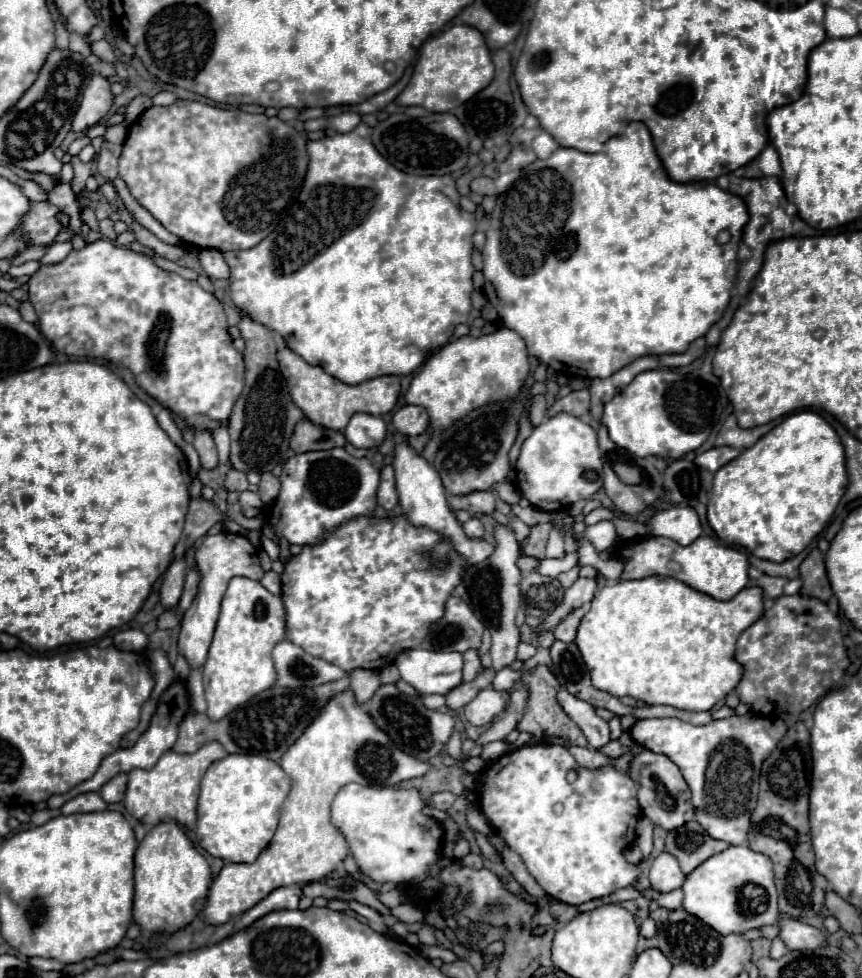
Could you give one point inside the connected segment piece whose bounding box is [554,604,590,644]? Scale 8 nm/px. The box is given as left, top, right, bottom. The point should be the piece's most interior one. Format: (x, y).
(566, 632)

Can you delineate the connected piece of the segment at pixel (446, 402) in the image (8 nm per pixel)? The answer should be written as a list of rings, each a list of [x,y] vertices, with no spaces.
[[[500,328],[492,334],[472,338],[462,336],[440,348],[422,370],[414,376],[406,402],[416,402],[424,406],[430,414],[430,424],[440,432],[452,422],[460,420],[468,410],[484,406],[484,402],[496,402],[514,398],[520,392],[524,378],[528,376],[528,352],[524,340],[508,328]]]

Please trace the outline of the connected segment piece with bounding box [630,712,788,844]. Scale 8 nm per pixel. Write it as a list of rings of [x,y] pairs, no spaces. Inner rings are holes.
[[[744,714],[712,720],[694,726],[680,718],[642,718],[630,728],[630,736],[642,748],[668,756],[682,772],[692,790],[696,820],[716,840],[728,844],[744,844],[748,836],[750,816],[758,802],[758,780],[762,762],[778,746],[786,734],[786,724],[760,716]]]

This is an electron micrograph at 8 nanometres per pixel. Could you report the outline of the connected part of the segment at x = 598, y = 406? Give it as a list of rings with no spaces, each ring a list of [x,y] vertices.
[[[594,378],[588,390],[592,396],[592,414],[602,414],[604,404],[608,404],[616,394],[616,388],[610,378]]]

